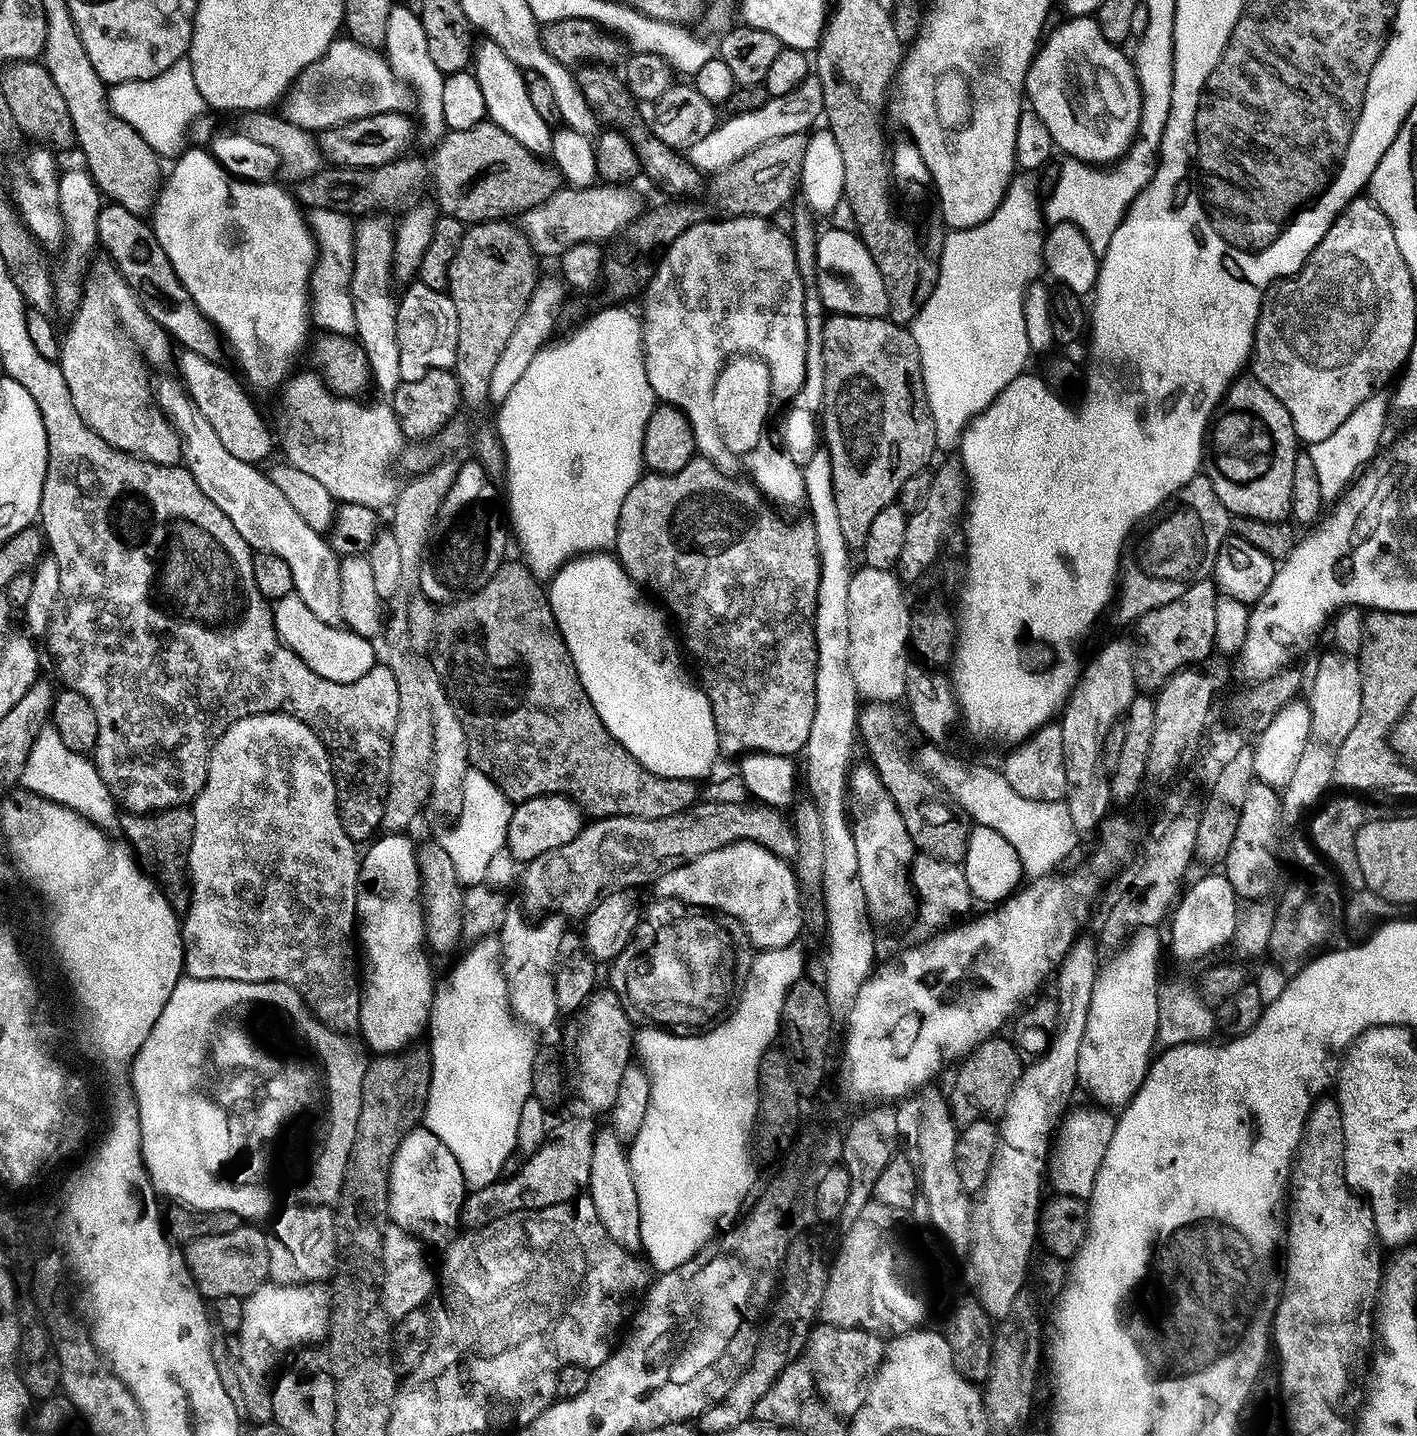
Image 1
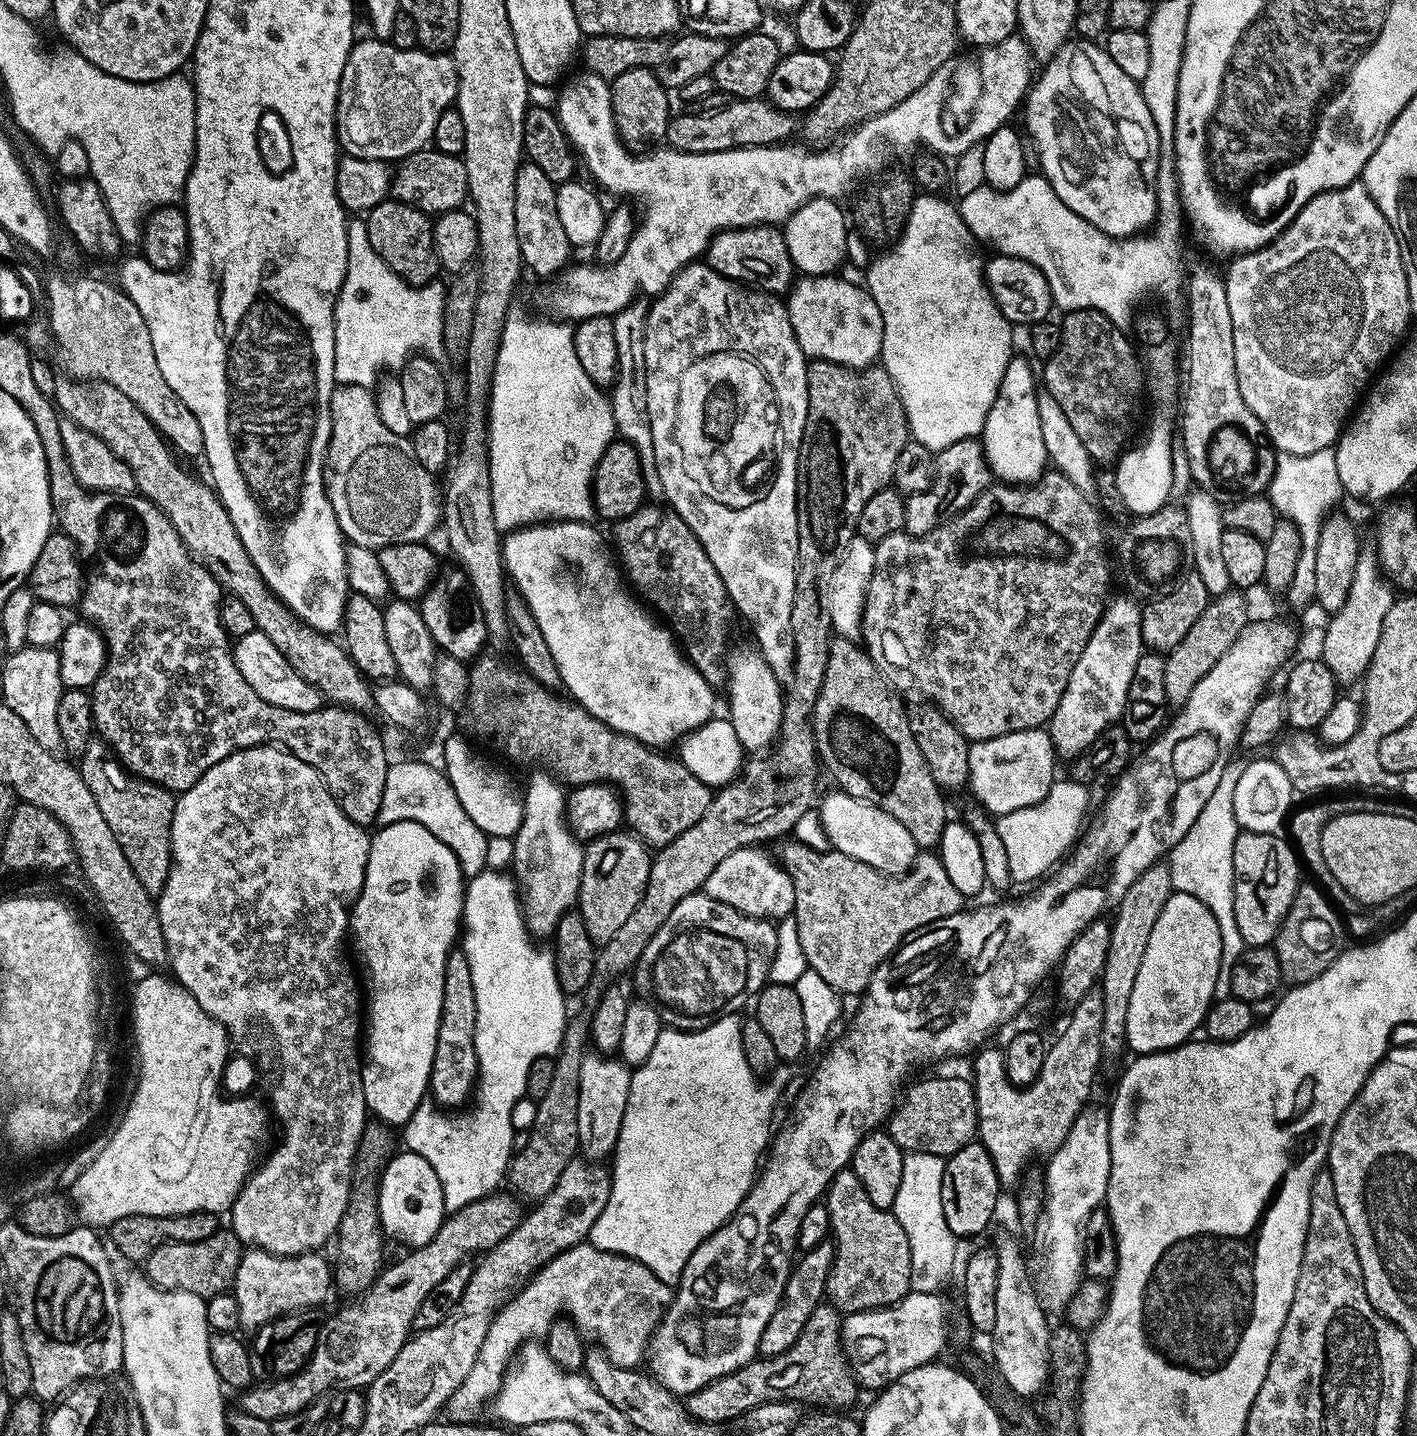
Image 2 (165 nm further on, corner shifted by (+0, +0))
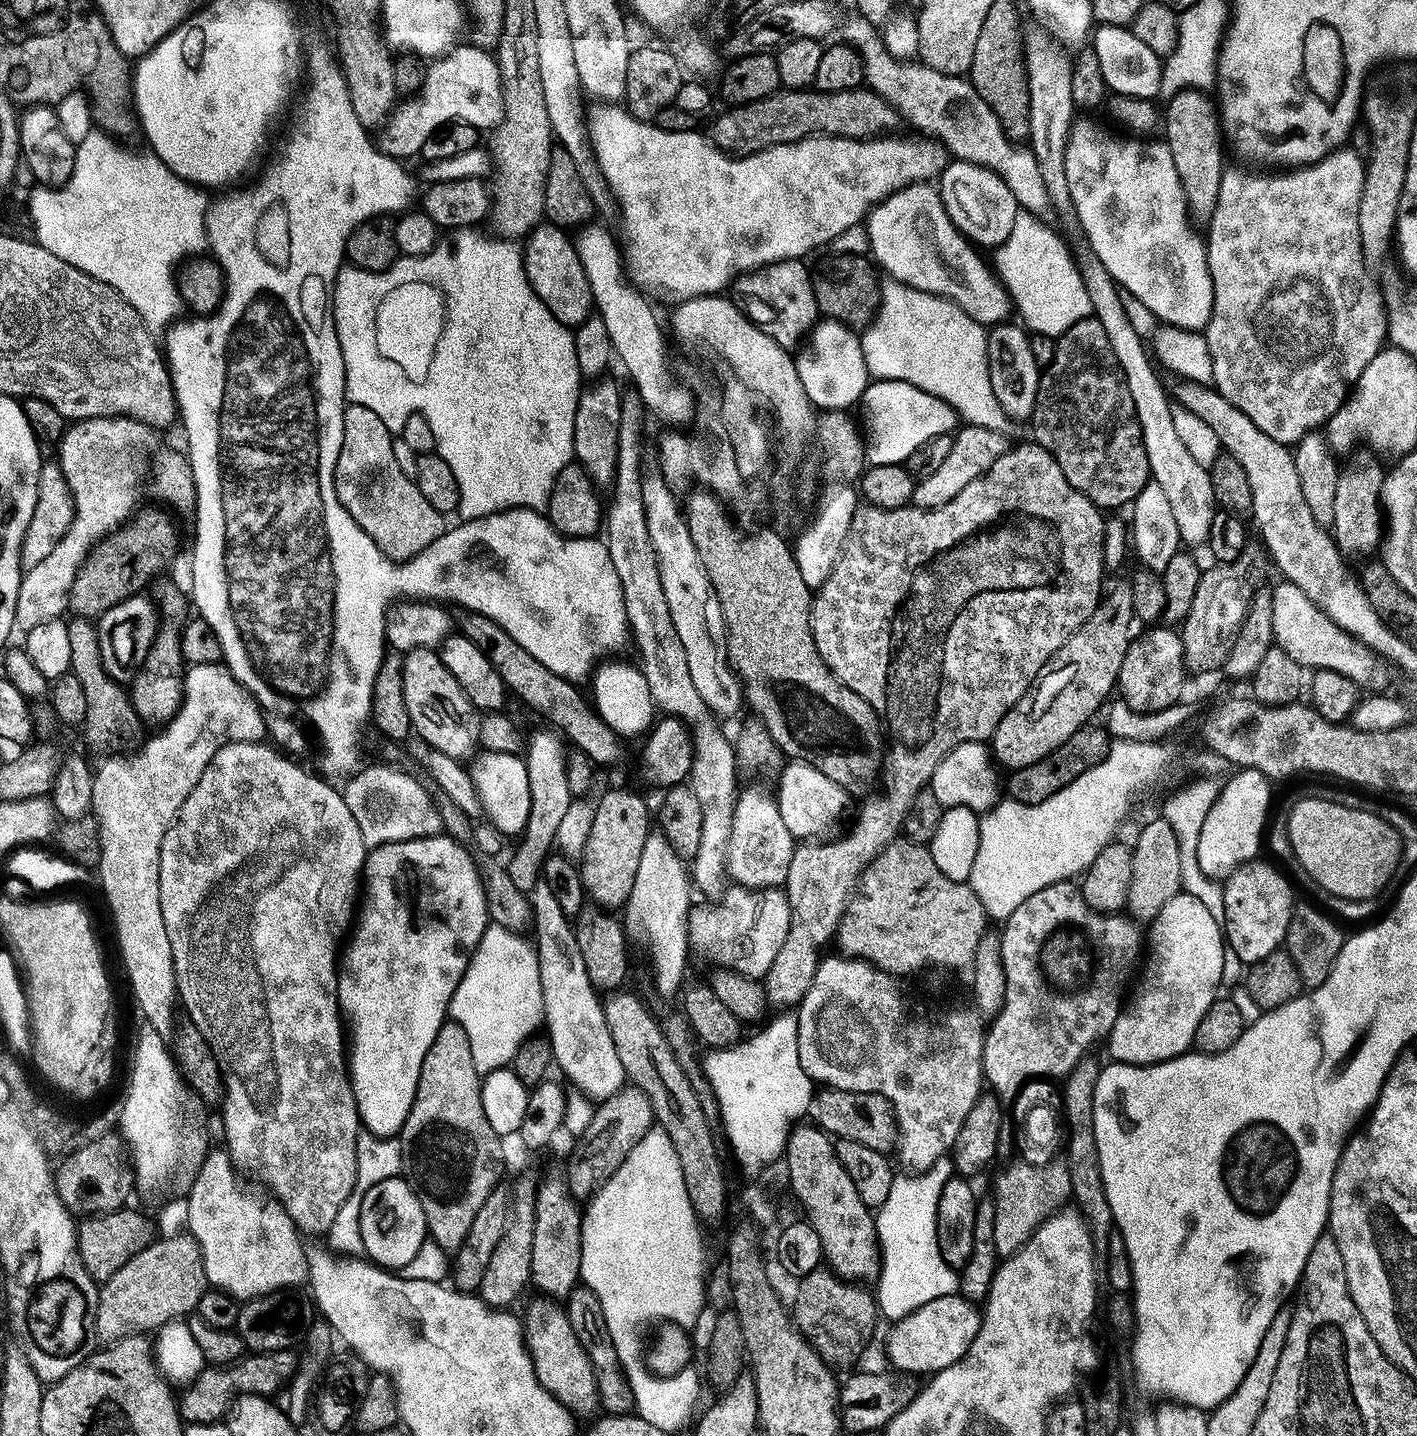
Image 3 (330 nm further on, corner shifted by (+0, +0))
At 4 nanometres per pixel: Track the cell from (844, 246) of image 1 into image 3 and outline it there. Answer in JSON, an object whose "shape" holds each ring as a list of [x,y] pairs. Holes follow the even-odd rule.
{"shape":[[[821,319],[810,333],[812,340],[812,352],[804,352],[795,357],[798,378],[802,378],[802,386],[810,398],[813,406],[820,410],[848,410],[859,405],[860,396],[870,383],[870,373],[866,366],[864,351],[860,345],[861,337],[857,335],[848,325],[837,320]]]}

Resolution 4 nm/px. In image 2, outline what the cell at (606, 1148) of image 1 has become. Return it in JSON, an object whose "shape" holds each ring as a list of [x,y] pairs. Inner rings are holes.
{"shape":[[[597,1052],[585,1053],[579,1068],[578,1134],[580,1152],[586,1160],[600,1162],[615,1151],[630,1080],[631,1071],[621,1061]]]}

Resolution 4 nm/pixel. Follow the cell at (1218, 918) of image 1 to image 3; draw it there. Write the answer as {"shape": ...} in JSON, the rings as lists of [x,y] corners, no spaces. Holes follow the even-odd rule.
{"shape":[[[1183,890],[1174,898],[1170,898],[1170,902],[1166,902],[1166,906],[1162,906],[1162,910],[1158,910],[1158,914],[1150,922],[1149,930],[1146,932],[1146,956],[1148,952],[1148,961],[1144,964],[1144,973],[1140,976],[1140,981],[1136,984],[1136,993],[1132,996],[1132,1001],[1123,1005],[1120,1017],[1114,1022],[1114,1026],[1109,1030],[1106,1037],[1106,1045],[1108,1044],[1108,1052],[1113,1061],[1118,1064],[1161,1064],[1163,1060],[1173,1060],[1176,1056],[1183,1056],[1185,1052],[1193,1047],[1192,1039],[1194,1038],[1194,1030],[1198,1030],[1198,1022],[1202,1022],[1202,1014],[1206,1014],[1206,1010],[1210,1010],[1210,1006],[1218,999],[1216,988],[1221,987],[1220,979],[1222,978],[1223,952],[1226,947],[1222,925],[1214,920],[1213,915],[1206,910],[1206,906],[1194,898],[1190,893]]]}

